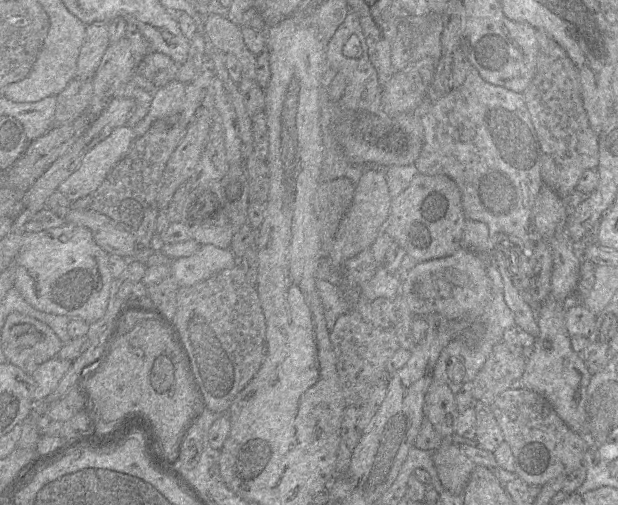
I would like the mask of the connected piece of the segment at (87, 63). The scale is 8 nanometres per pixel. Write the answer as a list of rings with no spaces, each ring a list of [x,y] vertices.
[[[95,21],[86,25],[86,33],[78,59],[75,77],[93,79],[101,59],[110,44],[108,23]]]

